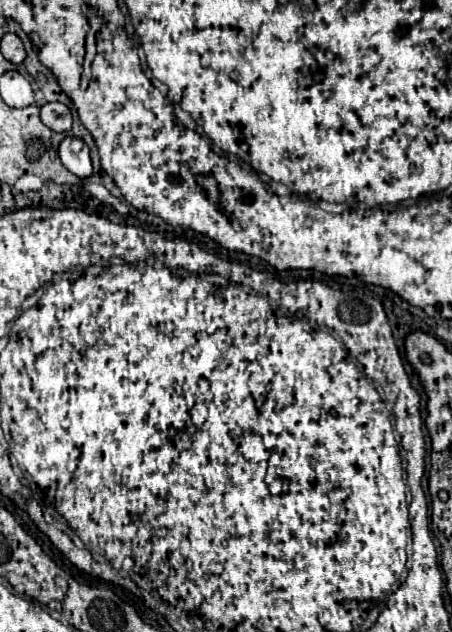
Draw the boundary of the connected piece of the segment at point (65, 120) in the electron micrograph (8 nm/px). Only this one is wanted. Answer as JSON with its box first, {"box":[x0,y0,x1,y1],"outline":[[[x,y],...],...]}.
{"box":[42,102,72,132],"outline":[[[48,102],[42,106],[42,122],[54,132],[68,132],[72,128],[70,108],[60,102]]]}

